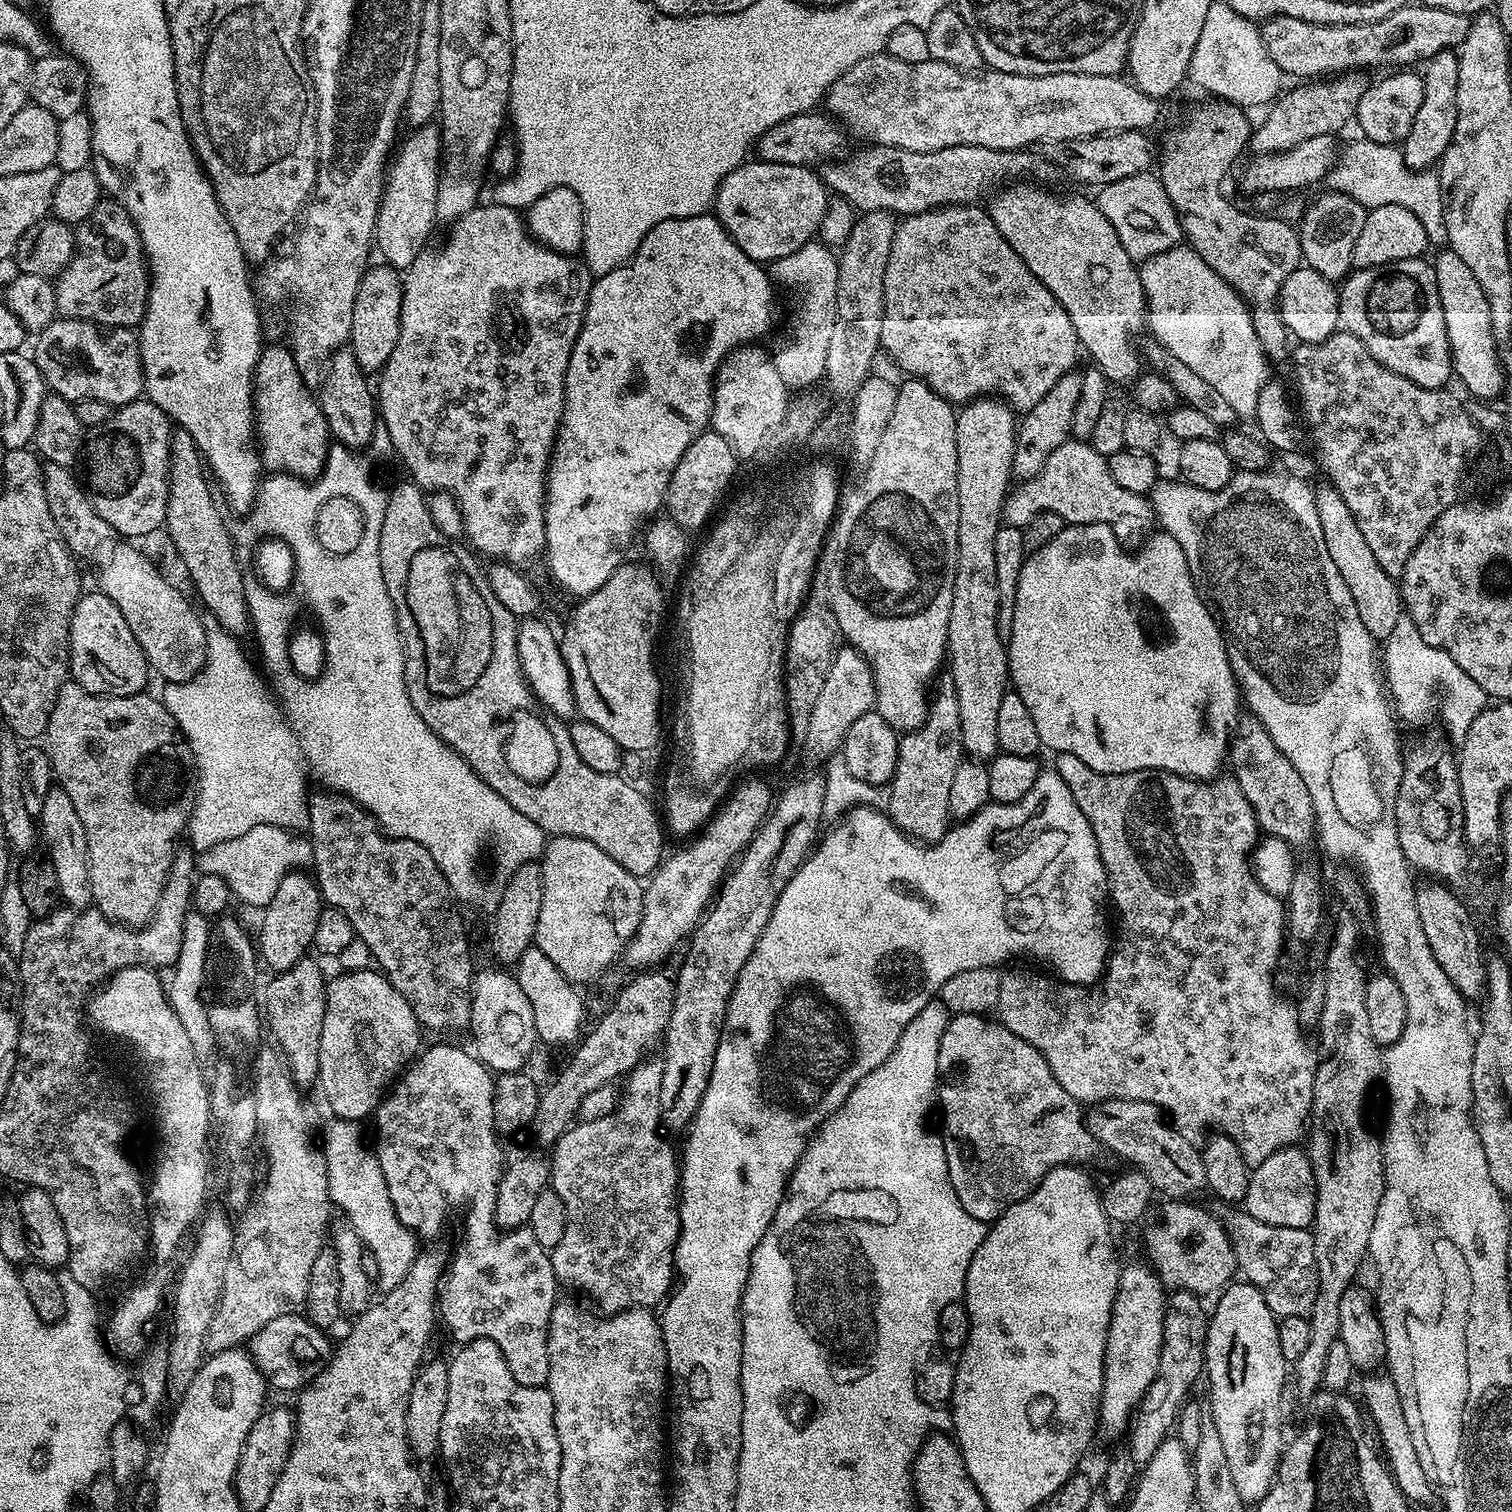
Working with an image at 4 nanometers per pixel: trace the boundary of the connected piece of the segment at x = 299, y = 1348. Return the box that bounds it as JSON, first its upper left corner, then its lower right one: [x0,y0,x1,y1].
[246,1311,333,1394]

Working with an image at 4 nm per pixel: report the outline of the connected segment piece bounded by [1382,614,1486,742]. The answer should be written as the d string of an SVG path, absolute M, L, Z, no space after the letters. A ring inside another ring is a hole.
M1401 614L1394 630L1390 630L1387 640L1383 641L1382 670L1386 675L1387 691L1394 701L1395 715L1401 721L1424 720L1427 716L1441 716L1444 719L1444 728L1449 732L1447 735L1453 741L1463 740L1470 730L1470 722L1474 722L1474 718L1478 718L1478 714L1486 707L1486 697L1482 686L1478 686L1478 682L1474 682L1474 678L1470 678L1470 674L1466 674L1466 670L1462 670L1462 666L1458 666L1458 662L1454 662L1450 654L1430 646L1430 642L1426 642L1426 638L1418 634L1418 626L1414 626L1414 622L1406 614Z

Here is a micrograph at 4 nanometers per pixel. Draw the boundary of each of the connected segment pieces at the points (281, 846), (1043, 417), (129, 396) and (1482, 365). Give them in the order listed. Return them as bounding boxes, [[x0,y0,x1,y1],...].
[[197,824,312,910],[1012,371,1082,481],[34,318,144,406],[1434,249,1504,400]]

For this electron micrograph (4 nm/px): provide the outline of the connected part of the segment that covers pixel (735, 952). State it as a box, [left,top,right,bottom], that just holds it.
[660,775,824,1133]

